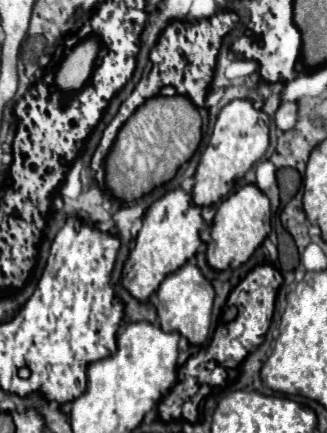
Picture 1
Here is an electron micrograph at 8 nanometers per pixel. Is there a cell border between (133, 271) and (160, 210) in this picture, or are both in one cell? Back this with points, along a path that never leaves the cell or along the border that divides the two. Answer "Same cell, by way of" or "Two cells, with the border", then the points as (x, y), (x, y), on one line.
Same cell, by way of (139, 251)

